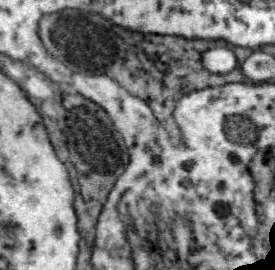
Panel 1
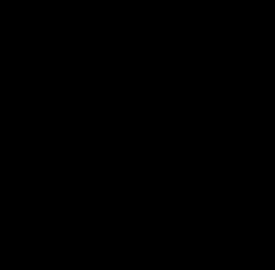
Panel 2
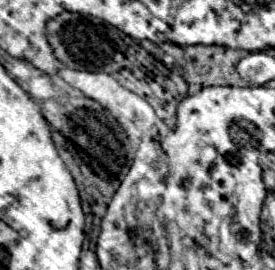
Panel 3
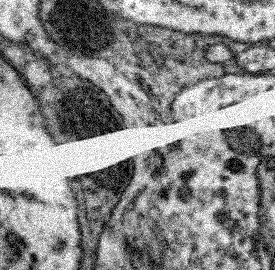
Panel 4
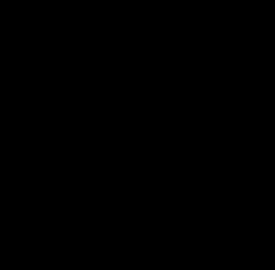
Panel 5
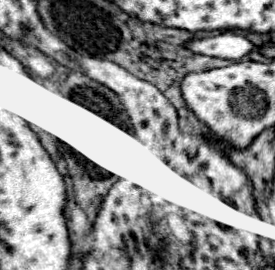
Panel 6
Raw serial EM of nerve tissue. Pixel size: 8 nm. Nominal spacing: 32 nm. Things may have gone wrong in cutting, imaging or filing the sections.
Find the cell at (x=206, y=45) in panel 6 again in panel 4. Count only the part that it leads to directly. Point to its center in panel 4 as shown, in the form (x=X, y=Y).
(x=219, y=54)

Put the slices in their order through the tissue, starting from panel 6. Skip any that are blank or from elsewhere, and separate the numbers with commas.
6, 1, 4, 3

